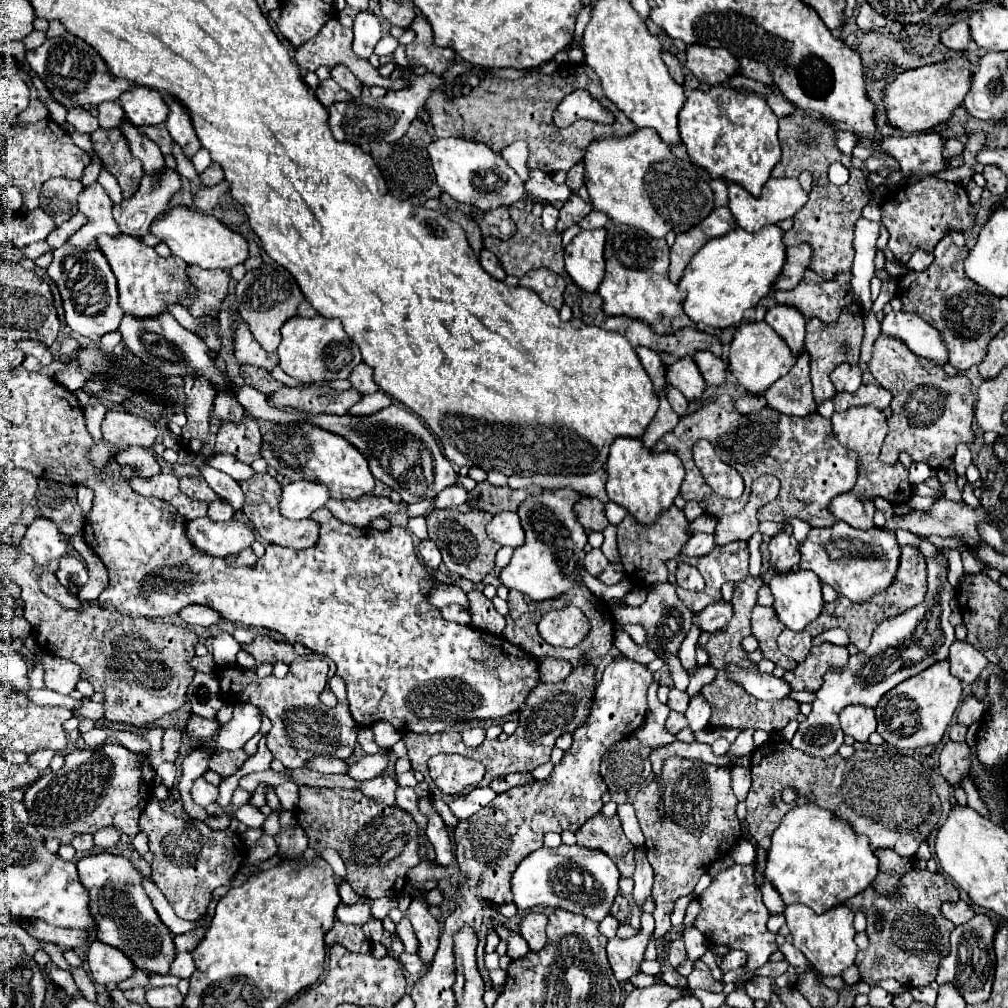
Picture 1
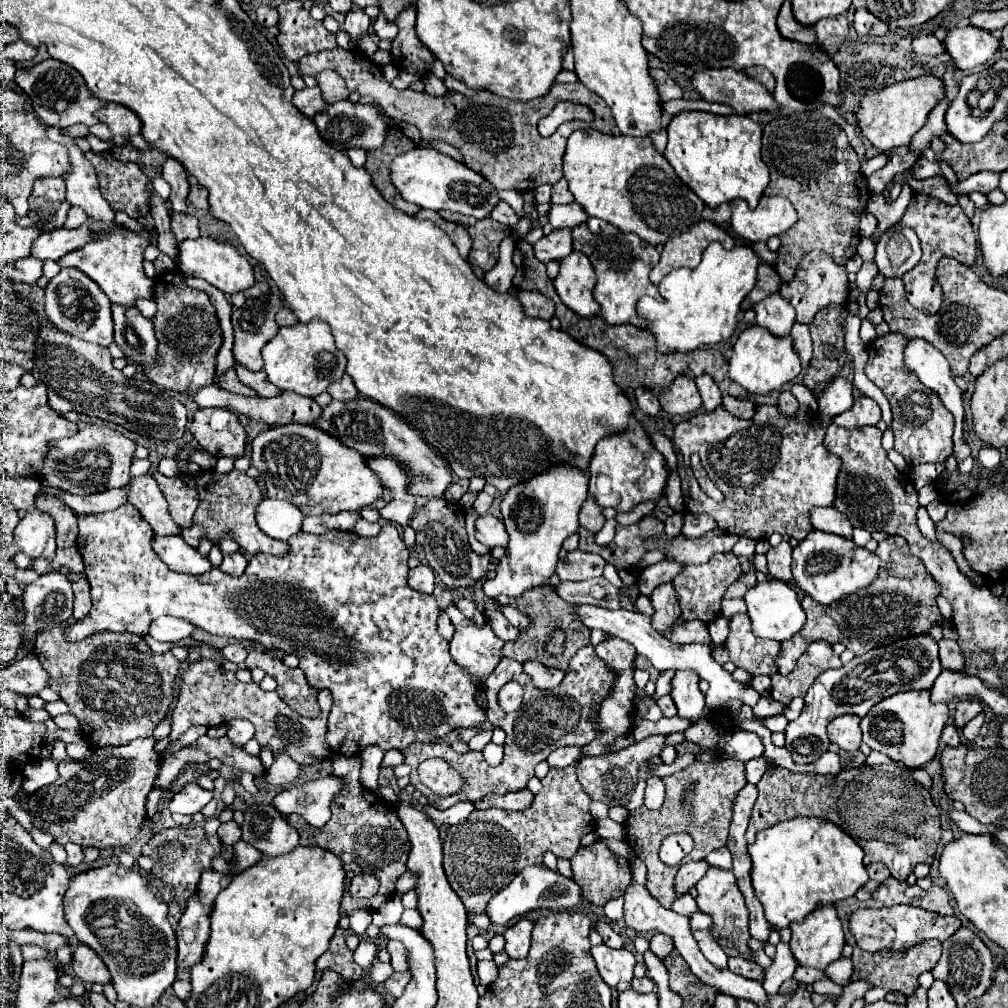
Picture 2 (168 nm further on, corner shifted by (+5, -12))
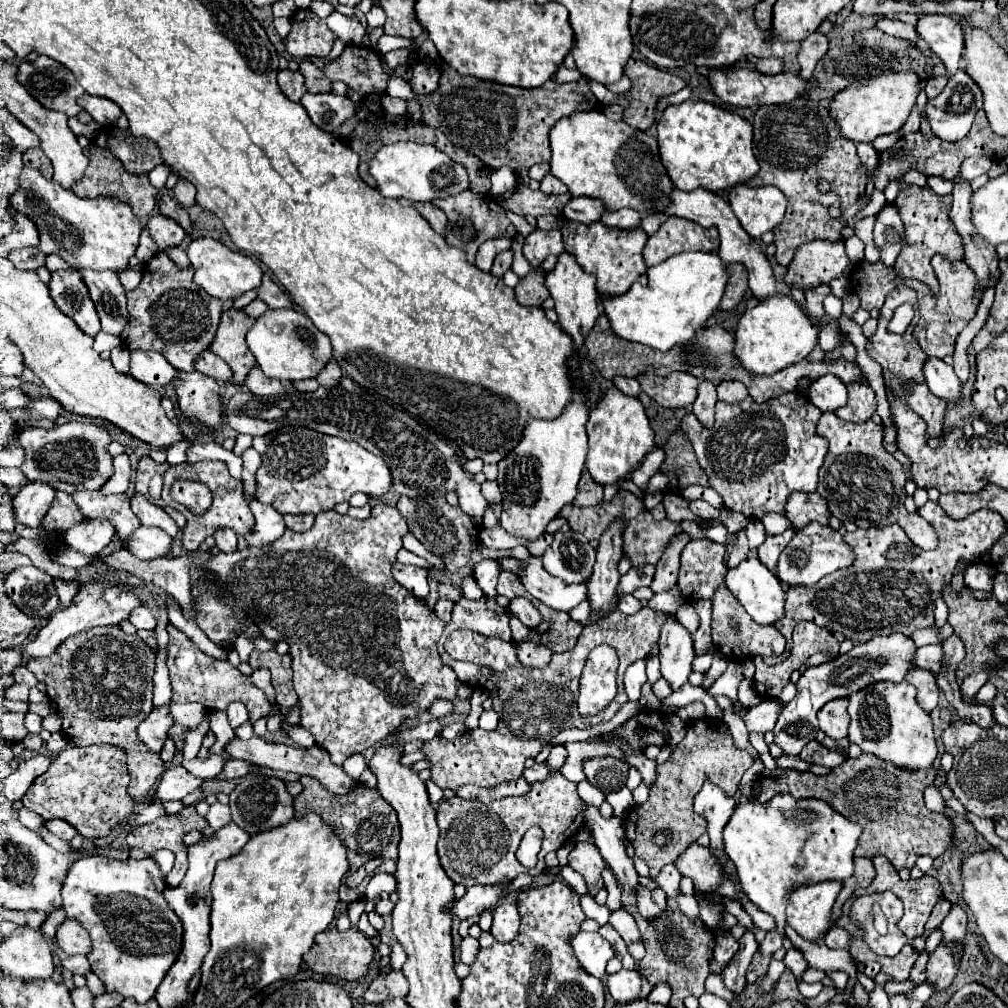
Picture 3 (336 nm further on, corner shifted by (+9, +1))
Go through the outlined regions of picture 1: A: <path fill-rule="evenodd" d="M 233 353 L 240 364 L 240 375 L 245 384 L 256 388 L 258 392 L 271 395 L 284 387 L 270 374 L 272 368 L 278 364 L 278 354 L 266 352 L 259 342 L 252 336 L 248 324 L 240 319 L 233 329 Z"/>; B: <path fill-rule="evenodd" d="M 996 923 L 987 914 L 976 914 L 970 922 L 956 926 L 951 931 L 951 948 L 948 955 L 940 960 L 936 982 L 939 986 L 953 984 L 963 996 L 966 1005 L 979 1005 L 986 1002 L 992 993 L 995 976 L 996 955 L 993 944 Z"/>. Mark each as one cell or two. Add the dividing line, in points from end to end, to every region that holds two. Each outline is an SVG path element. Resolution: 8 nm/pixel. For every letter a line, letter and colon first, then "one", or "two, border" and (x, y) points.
A: two, border (240, 365), (254, 365), (269, 371)
B: one

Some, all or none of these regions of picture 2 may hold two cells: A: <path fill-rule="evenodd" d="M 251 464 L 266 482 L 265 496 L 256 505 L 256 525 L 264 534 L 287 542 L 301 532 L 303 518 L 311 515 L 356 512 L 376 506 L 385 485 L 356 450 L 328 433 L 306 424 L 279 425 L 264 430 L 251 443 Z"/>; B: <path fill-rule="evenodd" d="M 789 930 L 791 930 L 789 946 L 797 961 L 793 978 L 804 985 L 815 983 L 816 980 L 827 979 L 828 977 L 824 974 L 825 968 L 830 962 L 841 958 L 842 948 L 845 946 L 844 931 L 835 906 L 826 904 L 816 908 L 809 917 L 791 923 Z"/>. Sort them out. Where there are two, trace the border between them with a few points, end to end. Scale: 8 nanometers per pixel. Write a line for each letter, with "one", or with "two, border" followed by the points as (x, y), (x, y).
A: two, border (267, 494), (269, 497), (282, 499), (295, 505), (304, 517)
B: two, border (797, 965), (809, 965), (823, 971)

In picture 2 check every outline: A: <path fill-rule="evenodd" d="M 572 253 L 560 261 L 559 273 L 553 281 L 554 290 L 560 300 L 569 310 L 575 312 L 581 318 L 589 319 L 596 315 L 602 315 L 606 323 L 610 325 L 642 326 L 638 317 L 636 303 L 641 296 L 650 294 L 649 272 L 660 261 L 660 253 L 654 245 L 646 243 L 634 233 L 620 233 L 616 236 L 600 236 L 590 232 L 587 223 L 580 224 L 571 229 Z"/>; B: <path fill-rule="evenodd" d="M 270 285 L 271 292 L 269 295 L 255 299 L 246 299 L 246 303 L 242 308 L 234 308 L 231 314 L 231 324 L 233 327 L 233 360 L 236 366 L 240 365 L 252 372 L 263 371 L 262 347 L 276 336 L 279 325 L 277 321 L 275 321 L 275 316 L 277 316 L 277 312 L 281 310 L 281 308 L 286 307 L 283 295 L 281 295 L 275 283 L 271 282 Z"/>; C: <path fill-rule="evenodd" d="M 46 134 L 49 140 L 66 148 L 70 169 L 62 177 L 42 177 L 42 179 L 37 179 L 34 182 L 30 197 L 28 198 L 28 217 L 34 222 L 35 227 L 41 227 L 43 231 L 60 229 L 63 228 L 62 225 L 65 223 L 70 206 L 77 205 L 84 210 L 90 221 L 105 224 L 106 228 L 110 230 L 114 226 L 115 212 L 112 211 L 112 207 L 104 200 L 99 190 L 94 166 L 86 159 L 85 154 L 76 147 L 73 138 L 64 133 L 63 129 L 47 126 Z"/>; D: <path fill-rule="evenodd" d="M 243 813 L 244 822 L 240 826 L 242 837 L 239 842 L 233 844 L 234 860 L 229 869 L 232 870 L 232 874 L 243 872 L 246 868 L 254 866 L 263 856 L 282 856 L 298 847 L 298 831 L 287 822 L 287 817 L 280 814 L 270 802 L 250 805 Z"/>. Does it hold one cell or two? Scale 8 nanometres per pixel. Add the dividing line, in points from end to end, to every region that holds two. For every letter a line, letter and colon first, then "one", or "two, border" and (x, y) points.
A: two, border (573, 252), (580, 251), (591, 263), (596, 277), (592, 294), (599, 305), (599, 314)
B: one
C: two, border (62, 177), (65, 187), (64, 195), (71, 204)
D: two, border (241, 839), (251, 844), (263, 855)

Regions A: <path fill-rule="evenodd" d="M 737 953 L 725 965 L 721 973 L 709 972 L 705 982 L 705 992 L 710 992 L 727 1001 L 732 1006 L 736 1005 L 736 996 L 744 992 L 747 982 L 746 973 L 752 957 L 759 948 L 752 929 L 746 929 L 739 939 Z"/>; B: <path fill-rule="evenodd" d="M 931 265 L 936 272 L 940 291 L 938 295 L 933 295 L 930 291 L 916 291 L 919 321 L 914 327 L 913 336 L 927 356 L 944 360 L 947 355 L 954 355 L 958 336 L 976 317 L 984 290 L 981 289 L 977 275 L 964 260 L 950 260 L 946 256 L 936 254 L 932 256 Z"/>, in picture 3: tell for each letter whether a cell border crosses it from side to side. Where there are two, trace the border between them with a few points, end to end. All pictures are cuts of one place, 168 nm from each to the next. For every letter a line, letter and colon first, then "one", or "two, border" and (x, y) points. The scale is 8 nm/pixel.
A: two, border (721, 973), (723, 983), (737, 994)
B: one

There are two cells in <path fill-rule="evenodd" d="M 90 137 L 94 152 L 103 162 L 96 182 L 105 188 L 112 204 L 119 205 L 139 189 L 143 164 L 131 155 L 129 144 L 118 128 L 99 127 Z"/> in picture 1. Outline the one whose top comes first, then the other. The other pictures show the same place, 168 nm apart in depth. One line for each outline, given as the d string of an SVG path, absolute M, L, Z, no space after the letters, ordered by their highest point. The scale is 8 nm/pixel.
M97 128L90 134L94 152L101 156L102 167L117 180L124 199L129 199L137 189L144 173L143 164L131 155L129 144L118 128Z
M101 167L101 172L96 182L105 188L107 195L110 195L112 199L113 205L123 203L124 197L121 187L119 186L117 180L113 177L113 175L110 174L109 171L106 170L105 167Z

